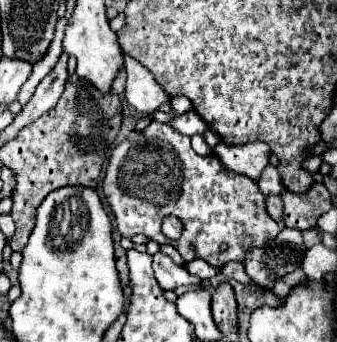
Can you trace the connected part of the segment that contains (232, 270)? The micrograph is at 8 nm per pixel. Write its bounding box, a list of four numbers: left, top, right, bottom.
[220,261,251,284]

